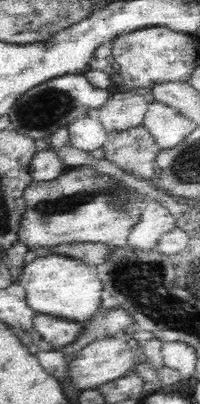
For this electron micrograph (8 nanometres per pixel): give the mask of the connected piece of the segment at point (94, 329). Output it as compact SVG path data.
M99 311L99 315L91 319L89 331L87 331L75 345L61 349L61 353L67 355L67 357L71 357L71 355L75 355L77 351L81 351L83 347L87 347L89 343L93 343L97 335L101 335L101 333L105 333L105 331L109 331L111 335L125 333L131 323L133 323L133 319L127 317L123 311L113 311L113 313L109 313L109 315L105 315L105 313Z

